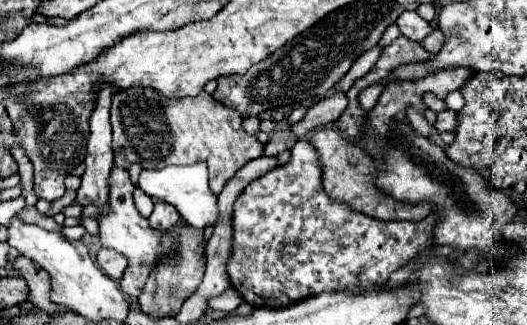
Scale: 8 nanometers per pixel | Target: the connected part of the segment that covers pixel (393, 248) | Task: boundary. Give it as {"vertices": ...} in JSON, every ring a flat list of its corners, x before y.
{"vertices":[[299,139,295,143,295,147,291,149,291,161,287,165,281,165,281,167,275,167,273,171,269,171,267,175,255,179,253,183,249,183,245,187,245,191,237,197,235,201,235,207,233,207,233,255,231,255,231,261,229,261,229,277,231,277,231,283,233,287,239,291,239,295,245,299,245,303,249,303,251,307,287,307,287,305,293,305,309,295,317,295,317,293,329,293,329,291,357,291,359,287,373,287,373,285,383,285,389,275,397,269,401,269,403,265,407,265,417,253,429,249,435,241,433,241,433,229,439,221,439,215,437,213,431,213,429,217,425,217,423,221,379,221,379,219,373,219,373,217,367,217,367,215,361,215,357,211,351,211,349,207,345,207,343,203,337,203,337,201,331,201,327,197,327,193,323,191,323,183,321,183,321,163,319,163,319,155,315,151,315,147,307,141,307,139]]}

